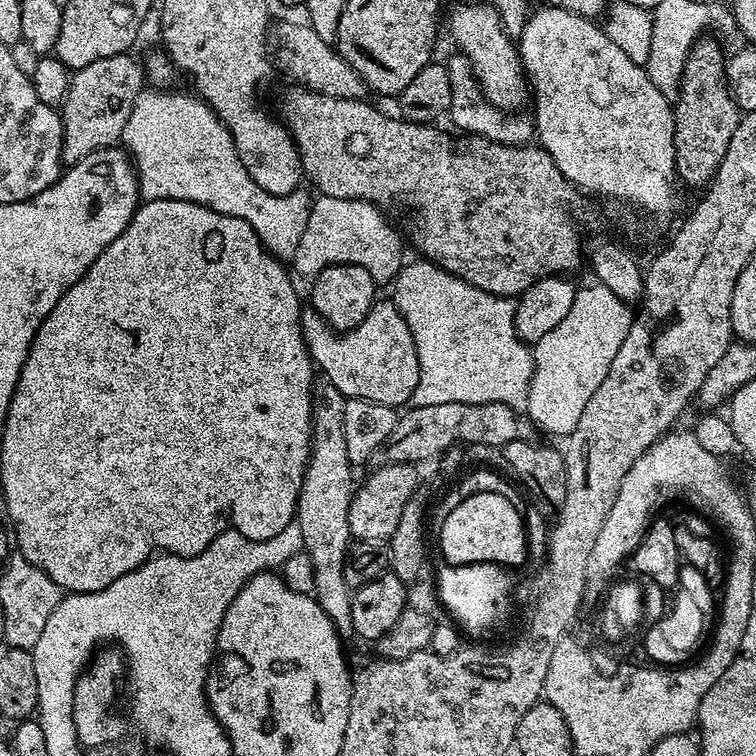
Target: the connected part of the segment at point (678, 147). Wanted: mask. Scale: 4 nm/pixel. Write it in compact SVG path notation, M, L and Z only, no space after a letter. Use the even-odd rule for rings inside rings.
M701 38L692 45L684 59L684 73L680 79L680 97L674 102L674 150L676 151L676 174L692 188L703 189L712 183L722 158L742 115L740 107L728 89L724 73L726 52L716 40Z

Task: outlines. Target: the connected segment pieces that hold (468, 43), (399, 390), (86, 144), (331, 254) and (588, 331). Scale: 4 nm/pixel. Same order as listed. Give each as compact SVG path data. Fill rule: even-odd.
M460 4L448 16L448 28L452 31L452 40L457 44L459 51L470 62L470 66L476 75L476 81L480 84L482 94L490 103L499 108L501 112L515 113L515 108L520 108L530 100L530 85L524 70L524 63L520 60L520 49L514 43L513 37L500 23L500 13L489 4Z
M384 298L373 304L371 310L366 314L366 318L362 318L362 322L358 322L358 326L351 328L349 332L334 331L311 306L301 307L300 333L319 375L334 386L338 386L338 390L345 398L369 400L393 406L407 405L411 401L414 386L418 386L420 381L418 350L414 346L410 326L406 326L406 318L402 318L402 314L396 309L396 305L392 303L391 299Z
M128 52L98 58L98 62L90 62L90 66L75 69L66 98L58 108L60 121L64 124L63 163L71 166L86 158L86 154L113 147L120 140L122 130L126 130L130 110L134 110L134 98L138 98L145 88L145 65L141 61L139 64Z
M319 195L311 206L305 233L292 255L295 275L316 279L322 270L332 265L358 265L384 286L395 281L404 265L402 248L397 232L384 220L381 209L368 200L346 200Z
M592 282L589 288L581 287L574 298L574 306L570 306L566 318L548 331L543 338L532 348L532 361L534 374L528 391L526 415L542 431L549 432L552 436L567 438L578 426L578 418L582 418L582 410L586 410L586 402L594 398L594 390L602 386L606 374L610 374L610 362L622 350L622 342L626 342L626 334L630 330L634 313L629 305L618 294L606 290L598 282Z

